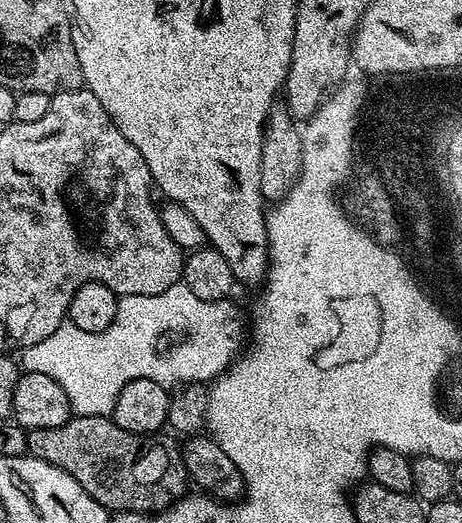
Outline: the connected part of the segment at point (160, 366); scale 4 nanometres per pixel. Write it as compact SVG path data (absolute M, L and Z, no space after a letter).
M181 281L165 289L165 293L124 295L119 300L117 317L113 317L113 325L109 325L109 329L101 333L85 333L85 329L77 329L77 325L64 321L60 327L53 329L53 333L49 333L49 337L45 337L45 341L22 348L21 367L23 371L53 377L53 381L65 389L65 397L69 397L74 414L110 416L121 389L134 379L157 381L162 387L171 389L174 383L210 384L227 370L245 343L245 319L239 316L238 309L231 302L230 298L201 301L201 297L189 293Z

